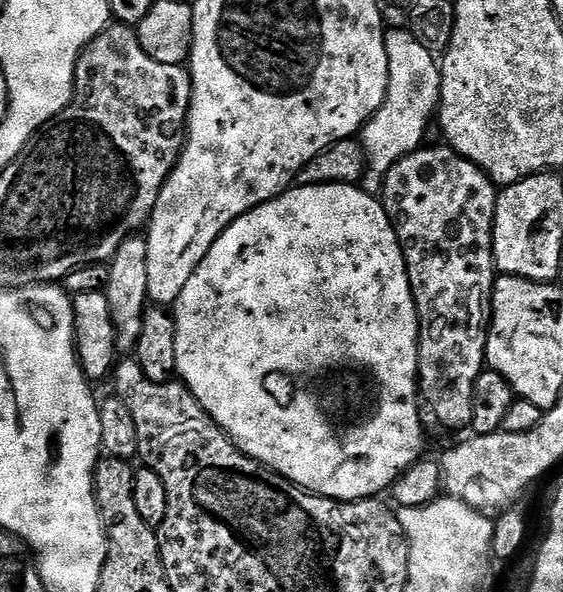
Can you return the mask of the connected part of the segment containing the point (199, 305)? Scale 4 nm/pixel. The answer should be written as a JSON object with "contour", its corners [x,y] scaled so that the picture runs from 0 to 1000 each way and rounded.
{"contour":[[[570,309],[568,313],[547,313],[545,316],[517,314],[513,319],[492,329],[488,336],[478,336],[474,343],[464,343],[455,353],[428,363],[369,421],[362,441],[334,468],[334,481],[327,481],[327,495],[320,495],[314,512],[307,514],[306,530],[313,549],[313,633],[330,655],[355,677],[355,684],[384,711],[391,726],[425,755],[433,767],[469,789],[478,789],[494,802],[501,802],[515,816],[536,824],[538,829],[556,829],[560,836],[574,836],[577,843],[606,843],[627,846],[632,843],[661,843],[677,838],[677,829],[691,831],[702,813],[718,801],[726,789],[751,774],[757,755],[757,728],[750,723],[750,701],[742,696],[746,689],[746,662],[742,657],[742,524],[735,514],[735,497],[728,486],[728,470],[721,459],[721,443],[714,416],[707,405],[703,387],[689,367],[689,360],[679,351],[677,334],[657,329],[645,323],[641,314],[627,309]]]}

